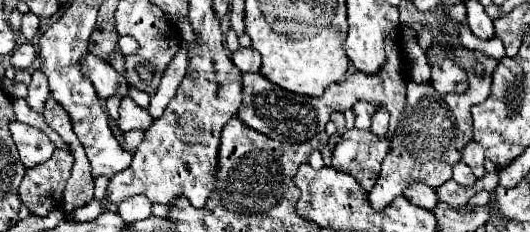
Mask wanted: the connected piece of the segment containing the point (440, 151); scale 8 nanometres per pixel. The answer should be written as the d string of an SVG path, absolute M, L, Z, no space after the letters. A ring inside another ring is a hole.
M456 48L452 50L456 62L468 70L470 92L464 94L438 94L430 82L416 84L408 82L408 102L402 114L402 120L392 136L392 146L386 158L382 160L382 172L376 180L374 188L368 192L368 202L374 210L384 210L396 196L400 196L408 184L424 182L428 186L442 186L446 180L452 178L452 166L462 158L462 148L468 140L472 140L472 120L470 120L470 106L480 104L490 94L492 72L498 64L494 58L484 56L478 50ZM484 62L484 74L478 76L474 72L474 64Z

